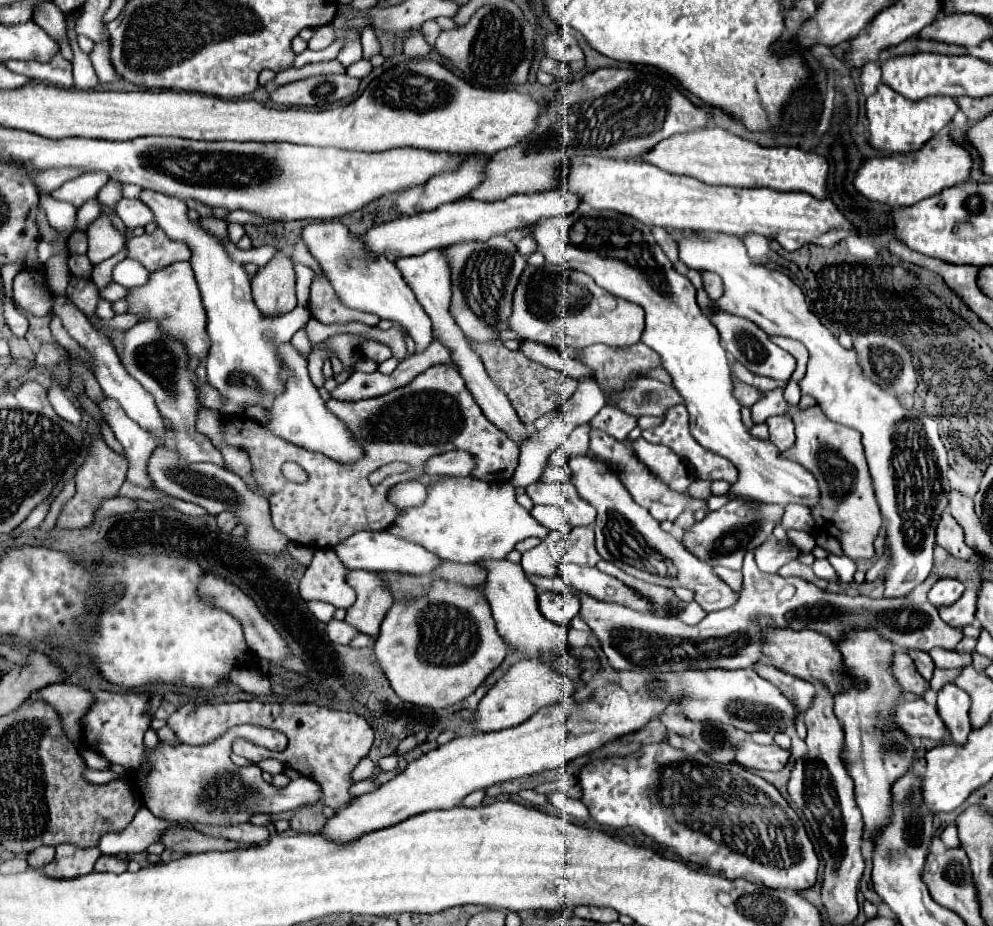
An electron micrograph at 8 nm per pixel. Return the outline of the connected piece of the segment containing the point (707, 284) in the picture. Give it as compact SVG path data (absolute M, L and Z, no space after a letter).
M700 272L700 276L702 276L704 288L710 294L710 298L718 298L722 294L722 280L720 280L720 276L714 274L714 272Z

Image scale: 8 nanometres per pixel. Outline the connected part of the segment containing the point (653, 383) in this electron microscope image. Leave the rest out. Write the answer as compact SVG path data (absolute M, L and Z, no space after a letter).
M640 378L618 394L614 402L632 416L664 416L674 404L682 404L682 396L678 396L674 386L666 386L654 378Z

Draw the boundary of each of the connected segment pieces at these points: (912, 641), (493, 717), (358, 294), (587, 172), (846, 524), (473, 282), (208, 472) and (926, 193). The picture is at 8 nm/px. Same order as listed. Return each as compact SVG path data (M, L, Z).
M746 552L742 576L744 576L744 582L742 582L742 588L738 592L738 600L730 608L710 612L696 626L688 626L688 624L680 622L676 616L656 616L656 614L640 612L640 610L620 606L620 604L614 604L614 602L600 602L600 600L596 600L588 594L582 594L582 592L570 588L570 584L566 584L566 580L562 580L562 576L550 576L550 578L546 578L546 576L528 576L528 580L536 586L538 592L558 592L558 594L578 596L578 600L580 600L580 618L590 626L590 630L600 640L600 646L602 646L604 654L608 656L610 666L616 668L616 670L636 670L636 672L642 672L646 676L656 674L656 672L682 672L682 670L688 670L688 668L736 670L736 668L754 666L764 656L762 654L762 644L764 644L764 634L766 634L768 620L772 620L772 624L776 628L822 632L822 634L830 636L830 640L834 640L834 642L842 640L844 632L848 632L848 630L872 628L880 636L886 636L886 640L890 640L896 648L924 650L924 652L928 652L936 646L944 648L944 650L954 650L956 644L962 640L962 632L958 628L948 626L938 616L936 606L932 606L930 602L916 604L908 598L870 598L870 596L862 596L862 594L856 594L856 596L832 594L832 592L816 588L814 584L810 584L802 578L782 578L778 574L762 574L756 568L754 552Z
M520 660L512 664L508 672L486 692L484 700L480 700L474 732L494 732L494 730L518 726L540 708L562 702L568 696L572 698L576 690L578 690L578 682L570 684L562 674L552 670L550 664L544 664L542 660Z
M312 222L302 230L302 240L306 242L310 254L316 258L316 262L322 268L322 274L330 278L330 284L336 292L336 296L342 300L342 304L362 310L362 312L372 312L380 318L392 320L408 330L408 334L416 342L416 354L424 352L430 346L432 332L430 332L430 318L426 316L424 308L418 304L414 292L410 286L404 282L402 274L394 266L394 262L386 260L384 256L374 256L370 258L364 242L360 238L352 236L348 228L338 222Z
M574 156L564 184L570 192L582 196L582 204L596 210L614 210L648 226L722 232L738 238L752 232L776 240L788 252L810 242L832 248L840 240L860 234L832 200L816 200L804 192L774 192L770 188L710 186L684 174L670 174L644 160Z
M781 388L764 392L762 398L751 408L753 423L764 423L769 417L786 413L792 416L796 426L796 444L782 452L782 456L802 464L818 480L822 500L814 508L810 508L816 526L834 536L848 558L872 558L874 540L882 528L882 514L878 510L878 502L874 496L860 434L852 428L828 420L818 406L806 410L788 406L783 393L784 389Z
M494 236L486 242L456 244L446 248L444 256L450 262L452 276L452 318L472 340L486 342L498 338L498 332L506 330L506 322L512 314L512 294L526 266L526 258L518 254L514 242L506 236Z
M158 448L158 450L154 450L154 454L148 462L148 474L154 480L156 488L164 494L170 494L170 496L186 500L186 502L194 502L194 504L206 508L210 514L234 512L238 516L238 522L242 522L242 524L250 520L250 528L246 528L244 540L246 540L246 544L250 544L250 548L254 548L254 552L266 552L266 554L284 554L286 552L286 546L290 540L274 528L268 500L264 496L260 496L258 492L250 490L244 484L244 480L240 476L236 476L234 472L230 472L222 466L216 466L216 464L188 464L176 452Z
M950 136L932 138L918 152L888 154L864 160L852 178L854 190L868 202L880 202L886 206L912 206L922 198L936 196L938 192L962 184L972 168L972 156L968 150L954 142Z

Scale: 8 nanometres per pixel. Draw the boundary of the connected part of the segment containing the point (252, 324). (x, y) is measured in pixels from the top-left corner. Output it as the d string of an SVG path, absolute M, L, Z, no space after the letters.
M142 190L140 202L152 208L156 226L160 226L168 238L182 240L192 250L190 264L202 292L204 308L208 314L206 330L212 340L212 348L206 360L206 378L208 384L218 388L226 398L220 414L236 414L236 410L242 410L244 404L266 404L268 394L272 398L282 394L284 384L278 380L280 358L276 356L276 346L290 342L294 332L306 326L310 320L308 308L296 306L286 316L276 316L274 320L264 318L252 300L250 276L244 272L244 266L230 260L216 236L206 232L198 222L188 220L188 208L182 200L158 194L154 190Z

